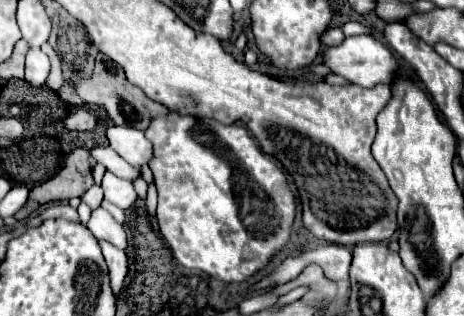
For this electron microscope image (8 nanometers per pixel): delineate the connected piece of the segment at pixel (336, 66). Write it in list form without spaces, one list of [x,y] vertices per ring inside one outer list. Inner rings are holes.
[[[366,34],[346,36],[342,44],[326,48],[324,54],[322,54],[322,64],[326,68],[330,68],[332,74],[338,74],[338,76],[346,78],[348,82],[358,84],[362,88],[376,86],[378,82],[390,84],[392,78],[398,74],[398,62],[394,60],[390,48],[384,46],[380,40],[376,40],[372,36],[366,36]]]

